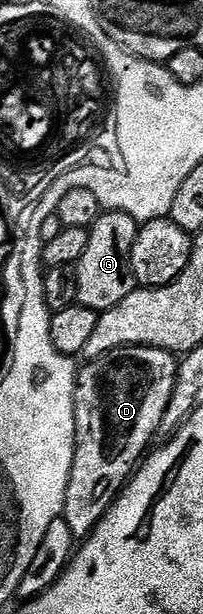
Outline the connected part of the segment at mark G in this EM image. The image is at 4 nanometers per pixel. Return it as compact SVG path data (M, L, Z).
M105 210L99 220L95 220L95 224L89 227L87 252L83 252L75 267L79 284L77 301L80 305L98 312L110 310L133 291L135 283L131 268L131 248L135 244L138 229L139 223L130 214L118 210Z

